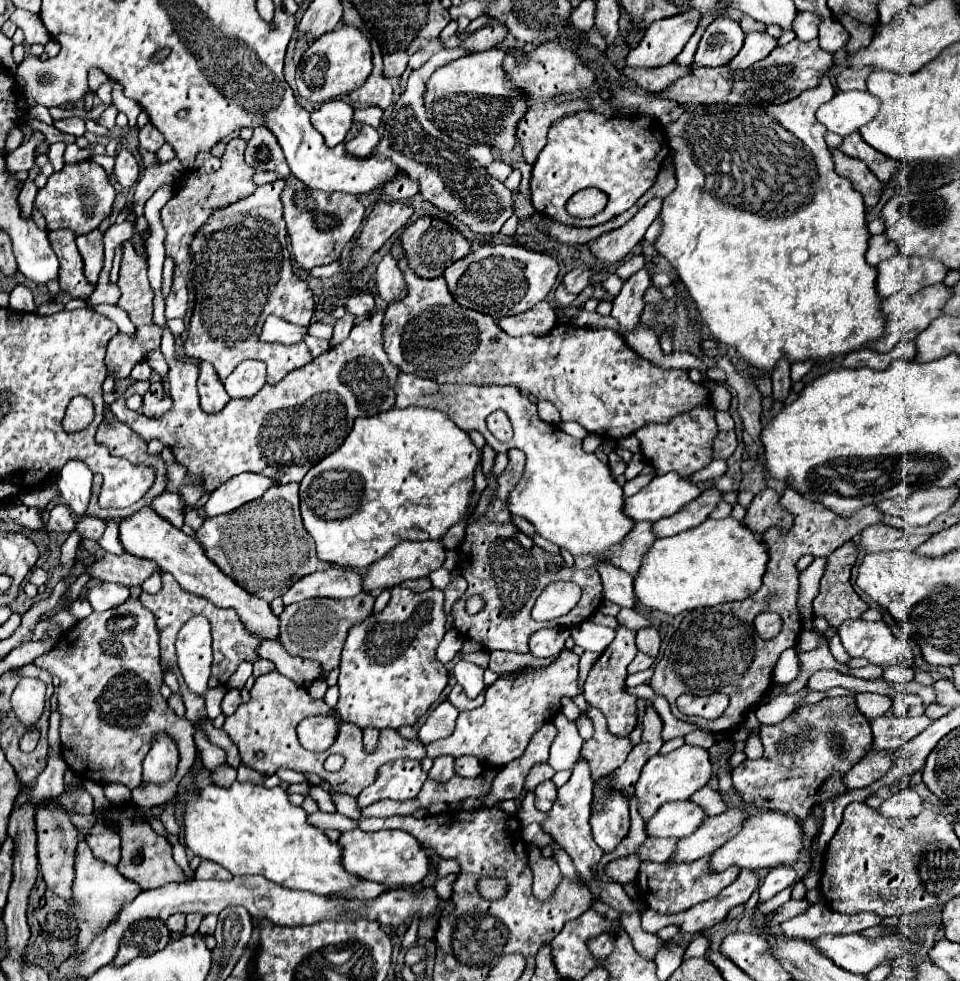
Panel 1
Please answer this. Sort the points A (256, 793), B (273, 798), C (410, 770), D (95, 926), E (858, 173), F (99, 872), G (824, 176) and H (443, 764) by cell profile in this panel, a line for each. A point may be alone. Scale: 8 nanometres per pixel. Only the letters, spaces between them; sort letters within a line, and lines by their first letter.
A B
C
D F
E
G
H

